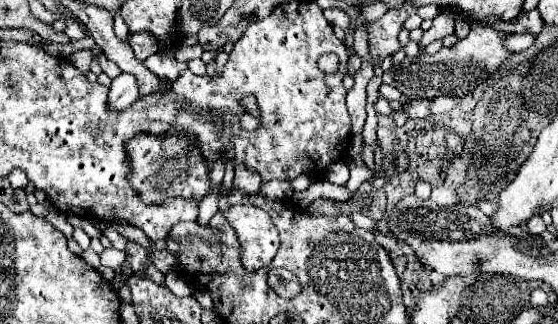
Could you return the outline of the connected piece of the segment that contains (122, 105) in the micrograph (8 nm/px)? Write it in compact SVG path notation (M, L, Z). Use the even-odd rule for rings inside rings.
M122 73L118 75L112 85L110 85L110 95L108 95L108 105L110 109L126 109L130 103L138 99L138 81L132 73Z

